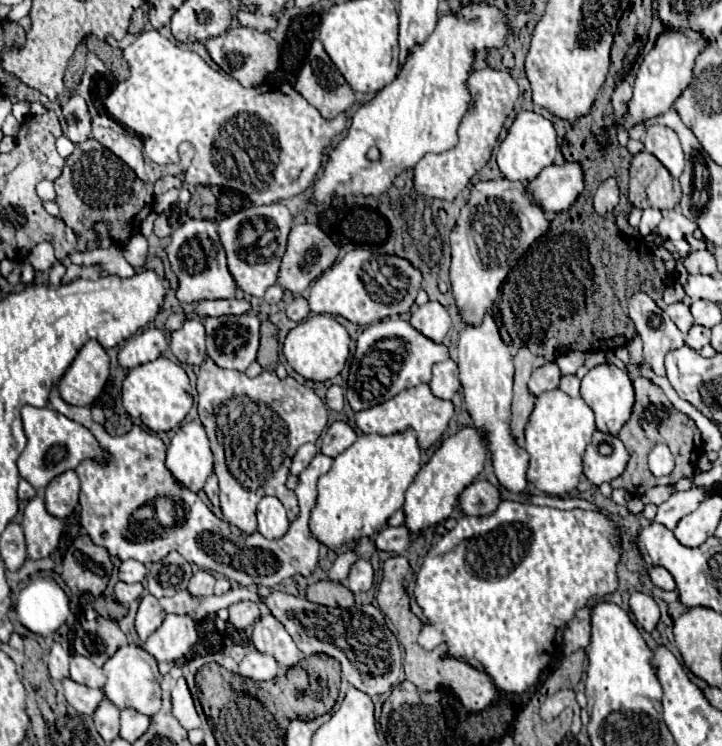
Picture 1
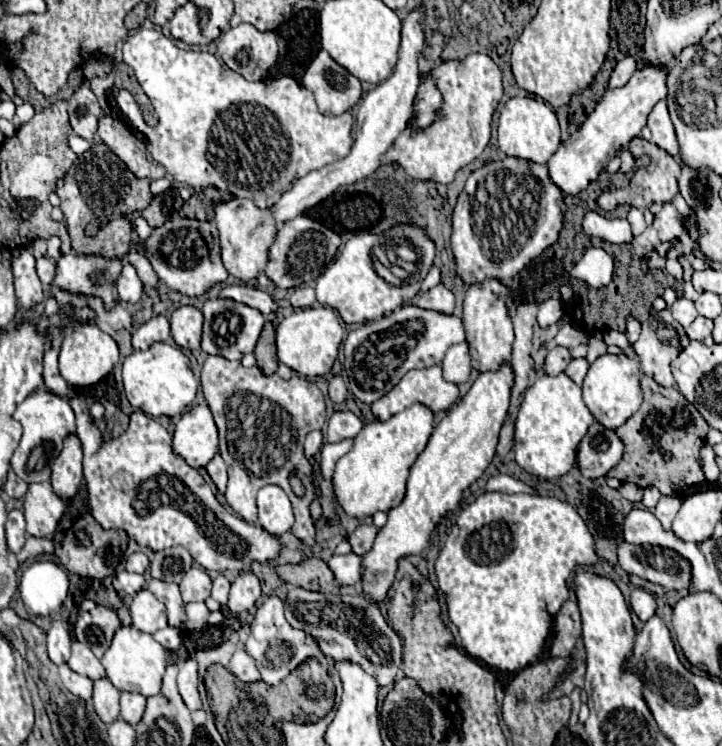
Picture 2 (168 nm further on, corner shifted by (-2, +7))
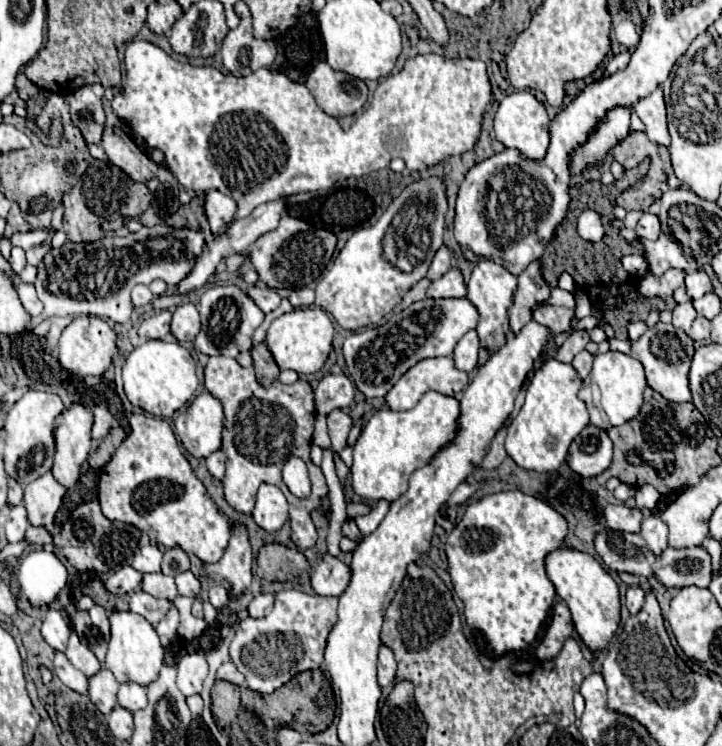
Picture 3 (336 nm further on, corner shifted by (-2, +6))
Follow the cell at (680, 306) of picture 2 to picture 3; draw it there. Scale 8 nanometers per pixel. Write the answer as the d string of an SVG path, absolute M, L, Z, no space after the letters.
M690 301L676 305L676 309L672 311L672 325L682 331L688 331L694 319L696 319L696 313L694 313L694 307Z

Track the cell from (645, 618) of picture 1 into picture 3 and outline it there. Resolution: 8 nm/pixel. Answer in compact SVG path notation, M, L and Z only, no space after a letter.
M628 587L628 591L626 591L626 607L628 607L628 611L632 613L632 615L636 615L640 609L642 609L642 605L644 605L644 591L642 591L642 587Z

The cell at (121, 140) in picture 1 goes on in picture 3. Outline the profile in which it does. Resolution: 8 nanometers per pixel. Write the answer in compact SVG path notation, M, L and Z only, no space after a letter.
M106 127L102 135L102 149L108 155L108 161L118 165L130 179L138 183L146 183L156 175L158 165L150 161L144 153L134 149L124 141L122 129L116 127Z

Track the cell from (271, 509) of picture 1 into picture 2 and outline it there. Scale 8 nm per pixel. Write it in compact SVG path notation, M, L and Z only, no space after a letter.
M270 484L258 492L258 524L274 536L286 534L292 528L292 504L282 488Z

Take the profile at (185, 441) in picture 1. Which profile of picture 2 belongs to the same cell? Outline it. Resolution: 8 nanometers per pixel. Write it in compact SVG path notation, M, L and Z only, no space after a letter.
M194 406L186 414L182 414L172 436L172 448L174 448L174 454L182 456L182 460L186 460L186 464L190 464L192 468L204 468L216 456L218 432L216 432L216 424L208 406Z

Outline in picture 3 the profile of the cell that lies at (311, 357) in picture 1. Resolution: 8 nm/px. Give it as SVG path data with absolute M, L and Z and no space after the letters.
M304 307L274 319L266 331L264 343L268 345L280 369L294 369L300 375L302 373L308 375L308 373L316 373L324 365L332 349L332 335L334 335L334 327L330 317L318 307Z

